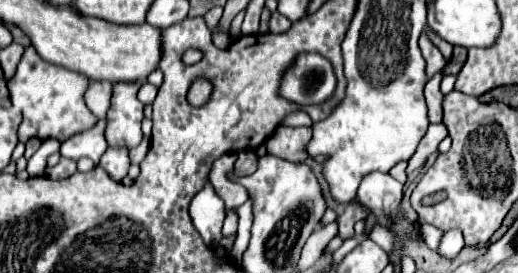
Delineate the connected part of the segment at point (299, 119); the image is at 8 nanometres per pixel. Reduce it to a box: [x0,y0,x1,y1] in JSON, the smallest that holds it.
[284,111,314,127]

